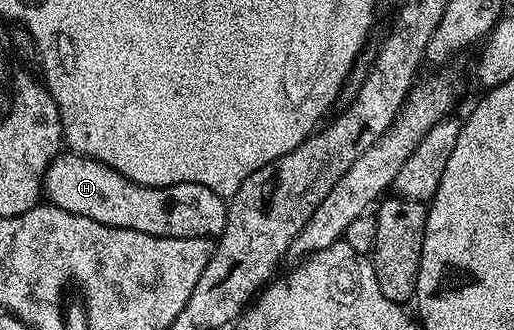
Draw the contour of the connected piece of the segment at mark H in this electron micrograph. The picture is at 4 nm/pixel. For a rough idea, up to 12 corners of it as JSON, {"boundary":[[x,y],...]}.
{"boundary":[[87,155],[43,178],[52,207],[153,237],[214,240],[228,200],[143,187]]}

